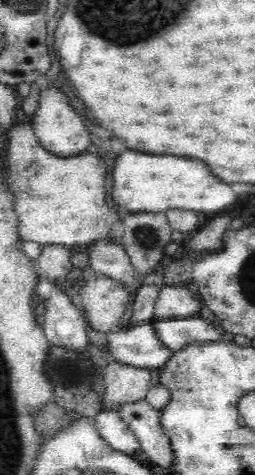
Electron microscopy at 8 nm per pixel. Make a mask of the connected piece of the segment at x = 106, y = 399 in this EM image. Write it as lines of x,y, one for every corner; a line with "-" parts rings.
113,361
104,369
105,391
102,395
103,404
111,405
135,404
145,399
151,384
151,369
123,365

